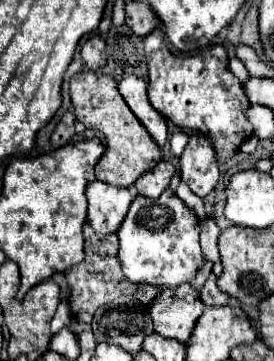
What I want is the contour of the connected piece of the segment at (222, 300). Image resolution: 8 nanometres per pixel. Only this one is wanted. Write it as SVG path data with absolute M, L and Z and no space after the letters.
M211 274L209 280L205 282L205 286L201 288L201 300L203 304L207 306L223 306L223 304L229 304L229 296L221 290L217 290L217 284L215 284L215 276Z

